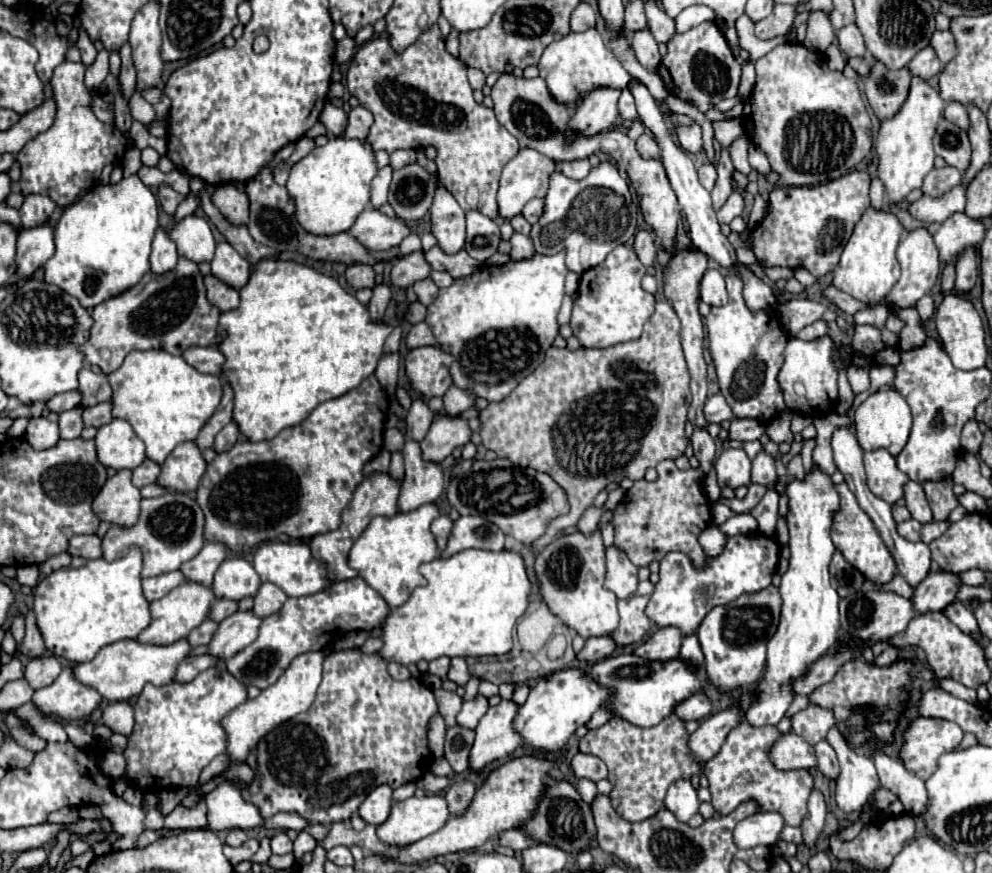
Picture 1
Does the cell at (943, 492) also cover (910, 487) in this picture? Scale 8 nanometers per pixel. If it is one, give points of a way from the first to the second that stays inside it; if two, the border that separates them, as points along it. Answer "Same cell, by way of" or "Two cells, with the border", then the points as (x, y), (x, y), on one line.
Two cells, with the border (923, 485), (925, 496), (927, 497), (927, 502), (931, 507), (931, 523)

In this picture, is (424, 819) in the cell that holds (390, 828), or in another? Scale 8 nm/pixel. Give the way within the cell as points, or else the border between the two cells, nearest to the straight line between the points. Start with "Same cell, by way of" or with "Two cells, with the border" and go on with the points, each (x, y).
Same cell, by way of (407, 823)

